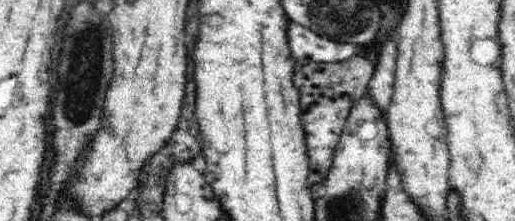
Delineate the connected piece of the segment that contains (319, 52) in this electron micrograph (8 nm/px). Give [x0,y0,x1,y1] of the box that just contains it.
[289,24,363,65]

